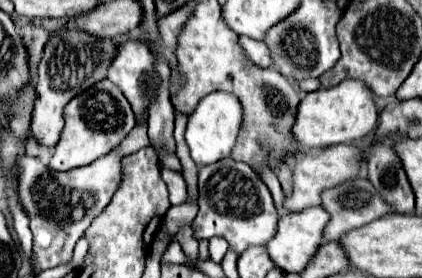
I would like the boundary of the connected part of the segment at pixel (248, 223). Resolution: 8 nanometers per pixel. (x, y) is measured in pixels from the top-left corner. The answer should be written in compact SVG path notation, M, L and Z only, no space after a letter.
M230 157L206 165L200 169L198 175L198 191L200 191L198 197L200 211L196 215L196 223L192 221L196 239L224 237L230 249L242 255L246 247L266 245L268 239L274 237L278 213L268 187L262 183L258 173L250 165L238 163Z

